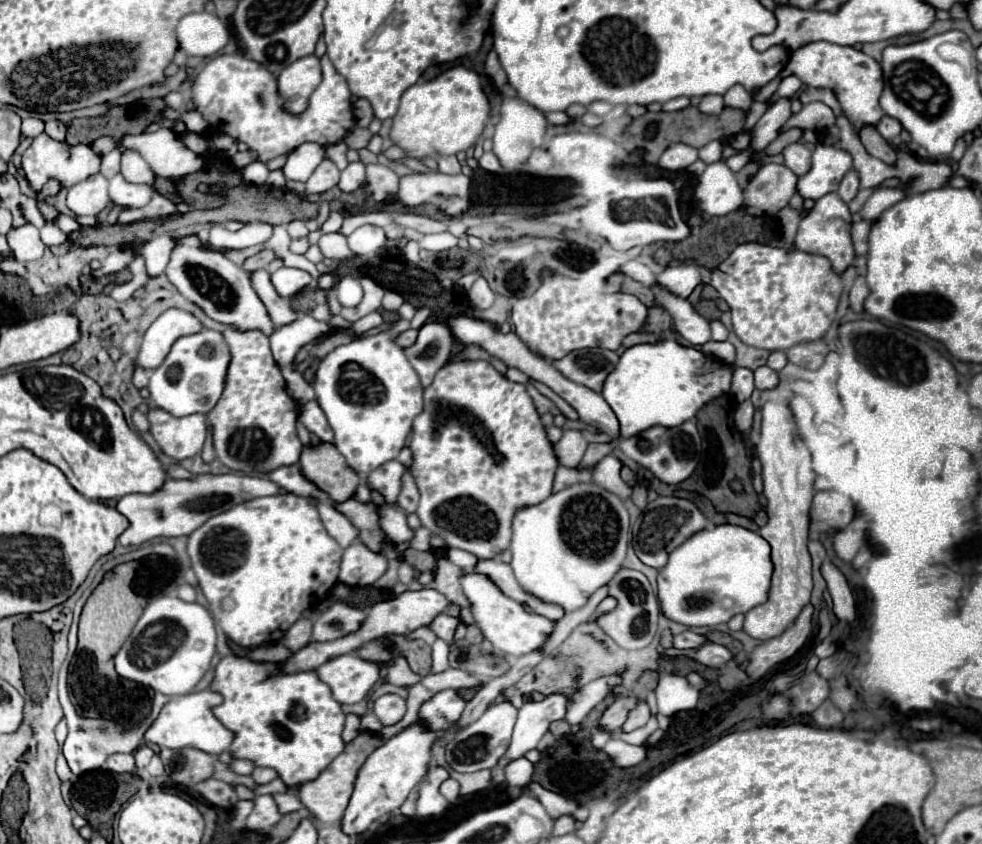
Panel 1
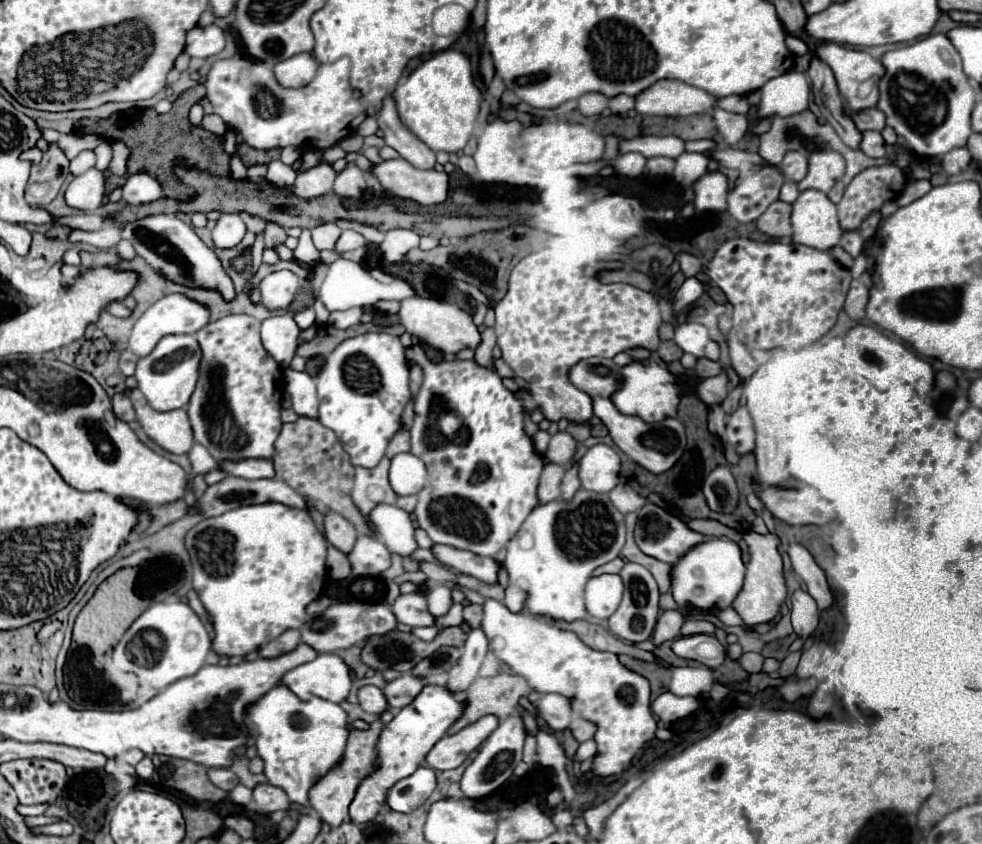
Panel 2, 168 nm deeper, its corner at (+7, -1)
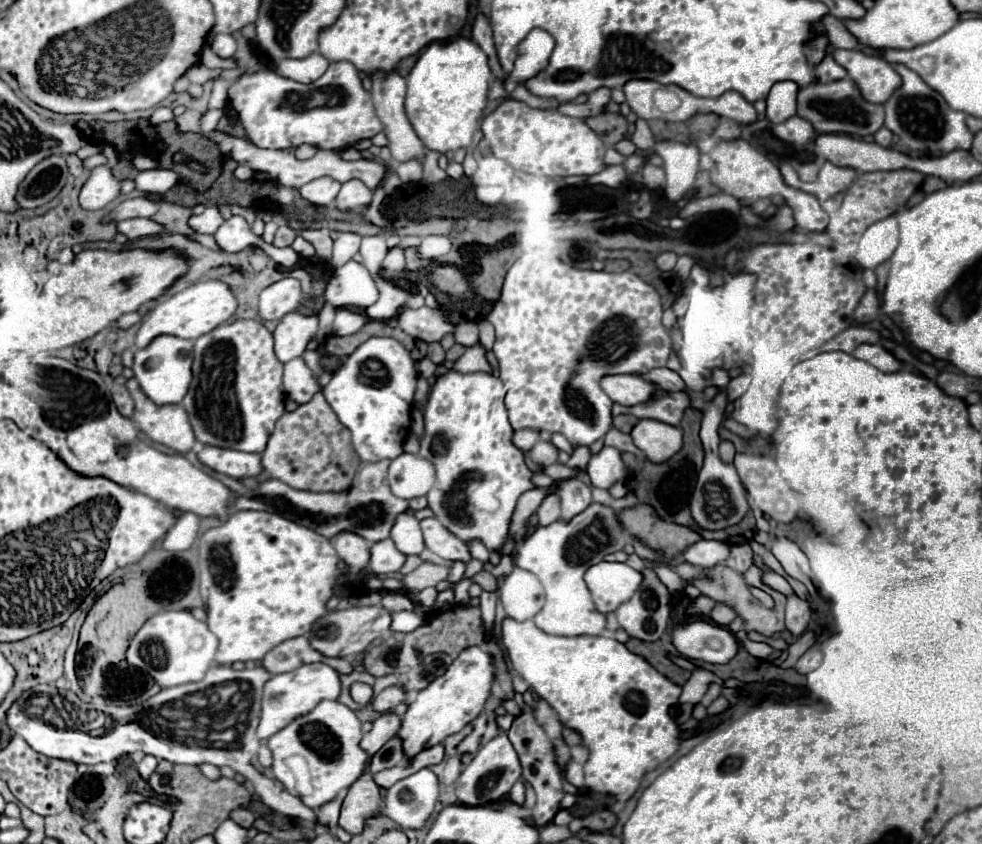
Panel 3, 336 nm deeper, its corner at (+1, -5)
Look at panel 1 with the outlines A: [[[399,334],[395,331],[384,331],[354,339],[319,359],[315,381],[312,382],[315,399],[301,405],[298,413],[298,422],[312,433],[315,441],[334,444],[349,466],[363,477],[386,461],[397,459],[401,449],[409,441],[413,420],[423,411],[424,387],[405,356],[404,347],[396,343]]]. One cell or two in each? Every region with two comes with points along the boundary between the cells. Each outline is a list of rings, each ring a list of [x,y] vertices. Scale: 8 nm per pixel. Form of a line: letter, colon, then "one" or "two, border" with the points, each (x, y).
A: two, border (315, 398), (332, 431), (334, 443)

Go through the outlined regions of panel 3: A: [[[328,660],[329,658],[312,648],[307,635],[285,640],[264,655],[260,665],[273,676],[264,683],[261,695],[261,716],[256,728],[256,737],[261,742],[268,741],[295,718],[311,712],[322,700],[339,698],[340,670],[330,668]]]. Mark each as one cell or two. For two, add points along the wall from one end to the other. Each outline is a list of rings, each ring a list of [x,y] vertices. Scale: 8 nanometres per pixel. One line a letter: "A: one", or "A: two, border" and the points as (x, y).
A: two, border (327, 662), (304, 663), (290, 671), (273, 675)

